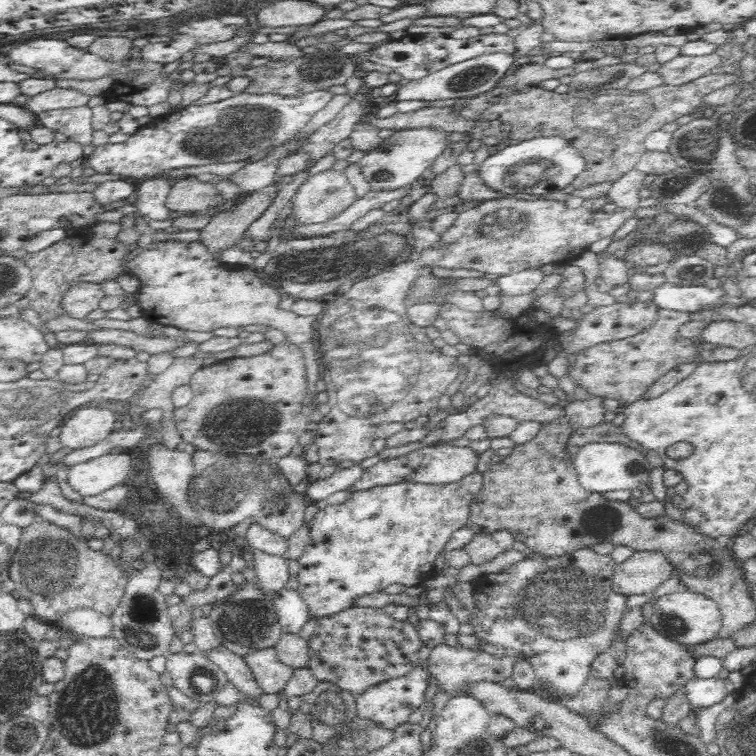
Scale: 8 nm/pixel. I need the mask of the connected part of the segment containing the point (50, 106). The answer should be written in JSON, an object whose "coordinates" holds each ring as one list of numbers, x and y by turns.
{"coordinates":[[56,87,42,94,31,97,25,104,34,114,54,110,54,108,74,108,88,104,91,96,84,94,82,88,70,89]]}

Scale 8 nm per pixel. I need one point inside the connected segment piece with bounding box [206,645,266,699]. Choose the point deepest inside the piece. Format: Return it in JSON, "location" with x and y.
{"location":[235,667]}

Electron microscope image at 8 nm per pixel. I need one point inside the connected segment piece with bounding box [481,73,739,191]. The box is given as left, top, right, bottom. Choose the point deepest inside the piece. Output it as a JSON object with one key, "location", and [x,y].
{"location":[609,137]}

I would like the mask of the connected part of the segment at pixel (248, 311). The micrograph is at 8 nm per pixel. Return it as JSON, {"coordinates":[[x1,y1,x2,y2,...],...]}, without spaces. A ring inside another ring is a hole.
{"coordinates":[[154,239,154,244,138,250,126,263,125,268,128,274,140,280,140,289,136,293,136,298,144,320,163,321,181,329,204,332,216,328,250,326,250,324,281,330,284,333,284,341,297,346,304,353,307,385,320,384,316,346,312,341,314,322,318,316,298,317,290,310,279,309,279,301,283,297,272,286,264,284,258,274,250,271,242,272,238,267,229,267,213,260,212,254,198,240,186,244,180,241,155,242]]}

